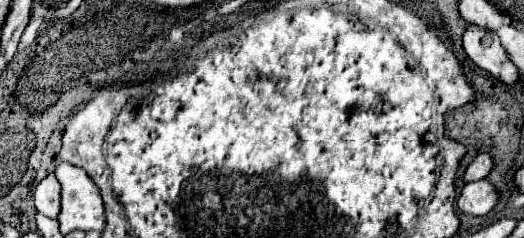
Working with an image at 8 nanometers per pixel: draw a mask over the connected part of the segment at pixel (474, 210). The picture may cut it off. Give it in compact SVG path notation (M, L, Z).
M472 181L466 183L460 197L458 197L458 209L468 215L486 215L498 201L496 189L486 181Z

